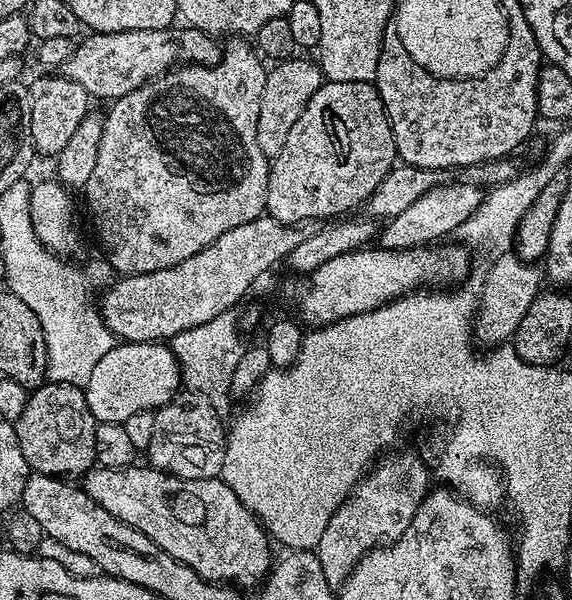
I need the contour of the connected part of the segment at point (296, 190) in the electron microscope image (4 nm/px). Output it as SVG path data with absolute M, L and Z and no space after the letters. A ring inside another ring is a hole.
M325 80L311 94L311 102L303 106L303 114L287 133L283 150L272 157L267 182L265 212L284 224L304 225L304 220L325 220L328 216L341 216L352 208L366 203L369 195L385 180L398 159L393 131L385 113L383 102L372 83L331 82Z

